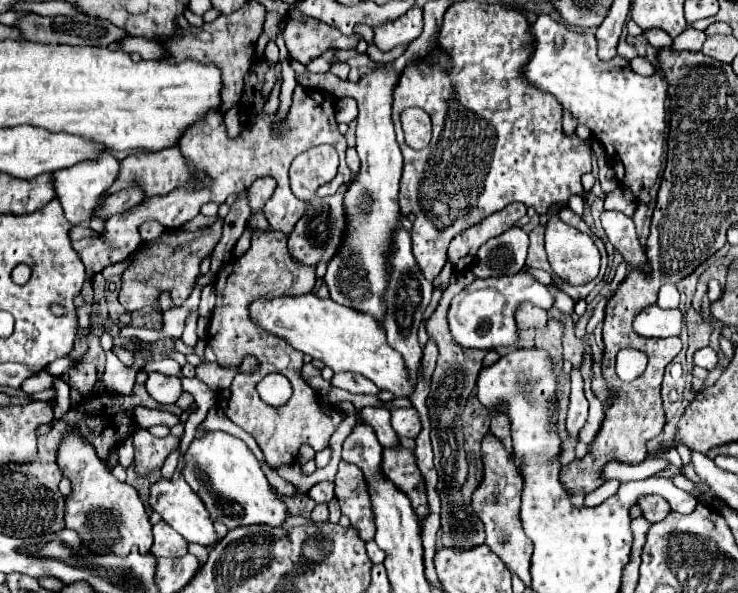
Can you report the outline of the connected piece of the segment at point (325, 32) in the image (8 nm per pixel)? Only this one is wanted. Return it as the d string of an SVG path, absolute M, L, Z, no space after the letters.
M301 13L287 15L287 25L283 29L285 45L289 49L289 55L297 61L309 63L327 49L355 49L357 47L357 35L345 37L337 29L319 23L317 19L305 17Z

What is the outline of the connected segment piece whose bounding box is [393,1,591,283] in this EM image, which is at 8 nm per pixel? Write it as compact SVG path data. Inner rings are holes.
M463 1L463 3L453 3L443 17L443 25L439 31L439 47L449 51L449 55L453 55L453 71L445 73L441 65L429 65L427 61L413 61L411 65L405 67L405 71L399 77L399 83L393 89L393 125L395 125L395 133L397 133L397 143L401 147L405 165L403 165L403 177L401 177L401 191L399 191L399 205L401 205L401 213L413 213L417 219L413 223L411 229L411 241L413 241L413 255L417 259L417 265L421 269L421 273L425 275L427 281L435 281L437 275L441 273L443 265L445 265L445 257L447 257L447 247L451 243L451 239L461 233L463 229L467 229L469 225L475 225L481 221L481 215L489 215L495 211L505 209L509 203L513 201L521 201L527 207L535 207L537 213L547 213L551 205L555 203L567 203L569 195L583 193L583 185L581 185L581 175L591 171L591 147L587 145L587 141L579 139L577 135L573 137L565 137L563 129L561 129L561 105L557 105L555 97L549 97L549 93L537 93L537 89L529 89L529 85L521 85L521 81L517 81L517 65L521 65L521 61L525 61L525 29L529 27L527 19L513 11L513 9L505 9L501 5L487 5L487 3L473 3L473 1ZM409 107L419 107L423 111L427 111L431 115L433 121L433 139L431 143L421 149L409 149L409 145L403 141L403 131L401 131L401 121L399 115L401 111L409 109Z

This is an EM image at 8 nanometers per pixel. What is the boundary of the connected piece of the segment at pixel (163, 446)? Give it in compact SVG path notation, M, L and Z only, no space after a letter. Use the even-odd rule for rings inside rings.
M141 429L133 435L133 445L135 445L137 471L141 475L145 475L147 471L163 465L167 455L179 445L179 439L171 437L171 435L159 439L159 437L149 435L145 429Z

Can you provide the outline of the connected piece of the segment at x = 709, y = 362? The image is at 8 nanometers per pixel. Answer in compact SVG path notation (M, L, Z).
M703 347L703 349L697 349L693 353L693 363L703 367L703 369L713 369L715 363L717 363L717 353L711 349L711 347Z

